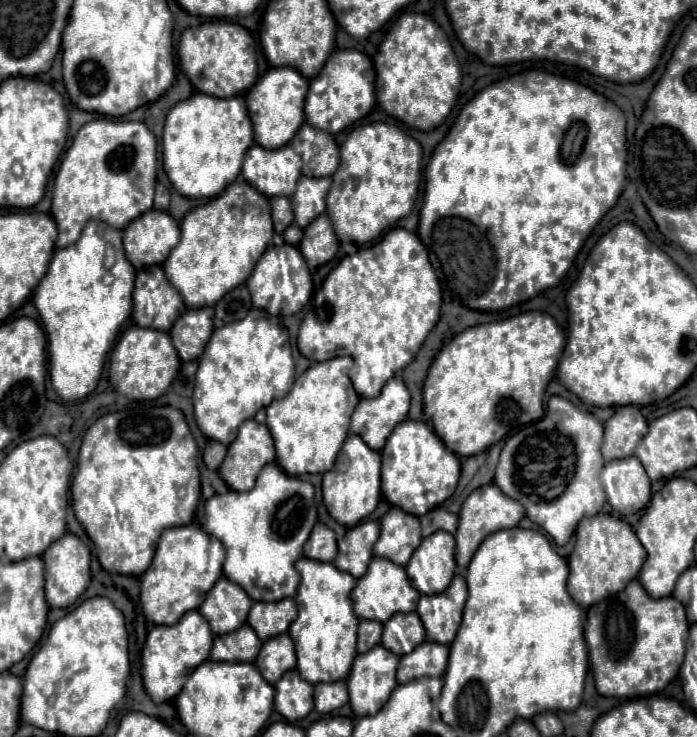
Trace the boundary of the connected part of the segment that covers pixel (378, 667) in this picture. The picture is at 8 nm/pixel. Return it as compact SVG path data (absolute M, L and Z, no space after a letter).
M380 644L374 646L370 652L356 656L348 676L350 706L354 716L358 718L374 716L382 708L382 704L386 704L386 700L390 698L390 692L396 688L396 668L398 668L398 656Z

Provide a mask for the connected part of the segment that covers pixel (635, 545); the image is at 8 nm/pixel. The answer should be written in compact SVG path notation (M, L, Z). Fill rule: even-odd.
M596 514L594 518L582 518L576 530L576 546L568 558L570 576L568 592L582 608L602 602L606 596L620 592L630 580L634 580L646 560L646 550L636 538L630 524L610 514Z

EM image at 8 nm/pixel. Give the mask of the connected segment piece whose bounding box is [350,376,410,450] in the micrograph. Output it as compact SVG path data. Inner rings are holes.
M400 376L390 378L376 398L362 398L350 422L350 432L362 436L372 450L382 450L396 424L406 420L410 392Z

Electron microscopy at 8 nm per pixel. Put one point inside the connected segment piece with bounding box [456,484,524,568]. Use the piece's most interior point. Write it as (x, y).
(486, 510)

